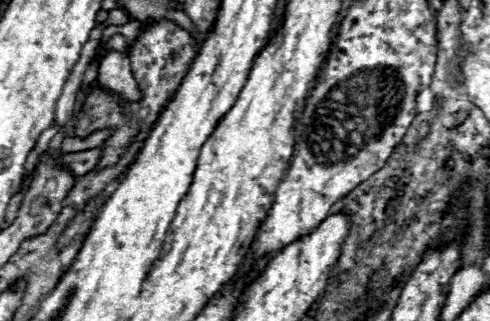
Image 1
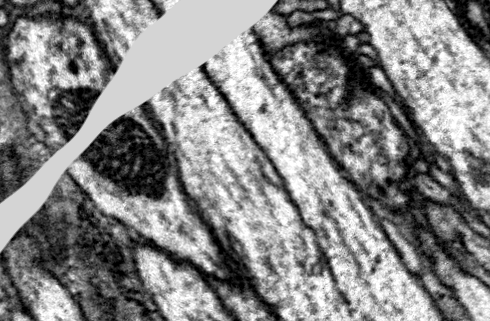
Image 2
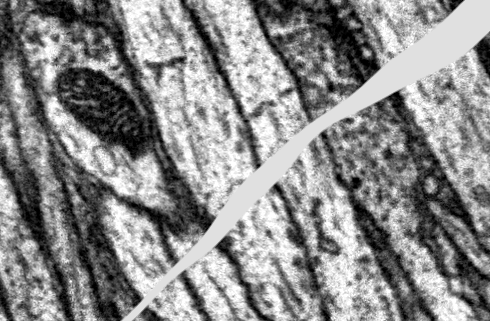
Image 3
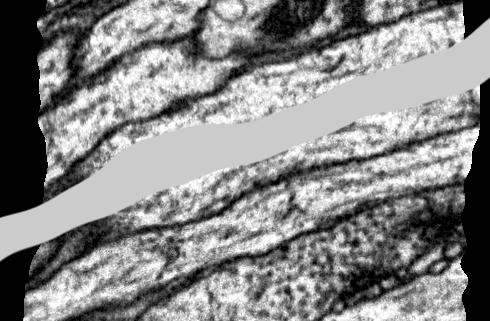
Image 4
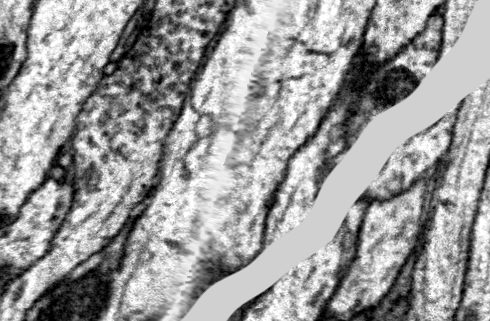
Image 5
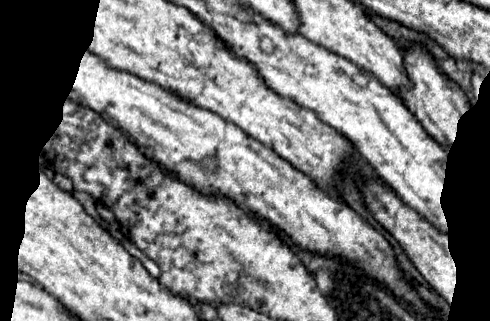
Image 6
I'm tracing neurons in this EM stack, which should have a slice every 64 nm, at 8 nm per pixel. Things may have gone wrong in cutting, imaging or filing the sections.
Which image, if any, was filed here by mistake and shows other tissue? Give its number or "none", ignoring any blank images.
none

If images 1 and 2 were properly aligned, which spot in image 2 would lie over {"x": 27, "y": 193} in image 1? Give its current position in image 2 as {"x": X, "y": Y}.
{"x": 459, "y": 208}

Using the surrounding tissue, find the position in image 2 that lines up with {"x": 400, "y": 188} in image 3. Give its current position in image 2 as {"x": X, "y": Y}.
{"x": 403, "y": 174}

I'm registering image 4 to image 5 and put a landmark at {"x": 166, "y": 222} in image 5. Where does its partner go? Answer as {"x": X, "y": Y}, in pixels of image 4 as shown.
{"x": 188, "y": 248}

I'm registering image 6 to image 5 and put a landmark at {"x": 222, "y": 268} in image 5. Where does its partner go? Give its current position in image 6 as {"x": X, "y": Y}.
{"x": 371, "y": 182}

